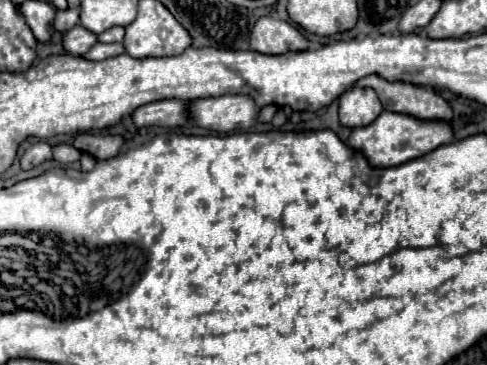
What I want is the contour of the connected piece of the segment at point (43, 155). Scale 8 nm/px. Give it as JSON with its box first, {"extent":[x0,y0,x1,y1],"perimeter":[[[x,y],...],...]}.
{"extent":[21,141,53,171],"perimeter":[[[39,141],[39,143],[35,143],[33,147],[29,147],[29,149],[23,153],[23,157],[21,157],[21,167],[23,167],[25,171],[29,171],[29,169],[39,167],[41,163],[45,163],[45,161],[49,161],[49,159],[53,159],[53,149],[51,149],[51,145],[45,143],[45,141]]]}

